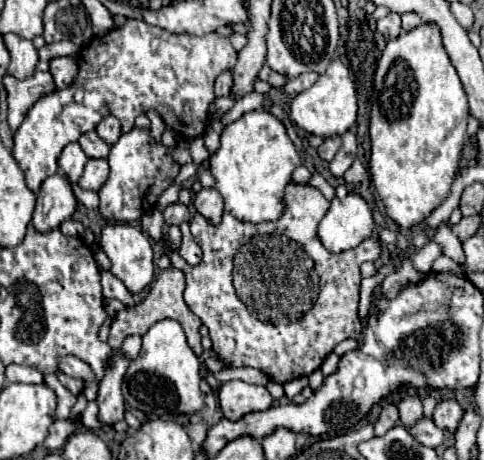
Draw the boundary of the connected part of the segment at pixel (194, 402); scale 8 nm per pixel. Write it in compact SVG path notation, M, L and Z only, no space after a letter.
M166 318L142 336L142 350L126 370L122 394L124 400L136 410L156 418L172 418L178 414L198 412L204 406L200 380L200 360L188 348L182 326L176 320Z

